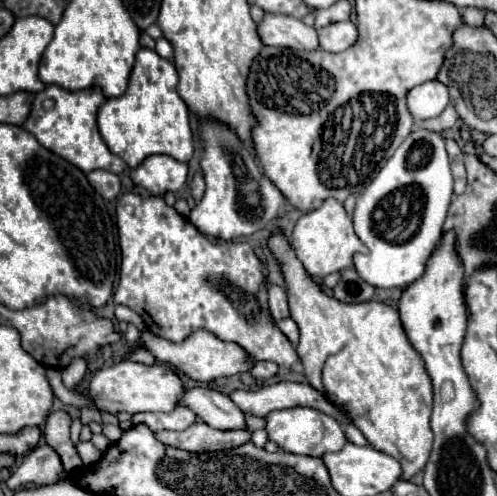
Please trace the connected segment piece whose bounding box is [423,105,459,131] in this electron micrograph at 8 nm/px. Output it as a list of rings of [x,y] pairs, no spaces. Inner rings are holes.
[[[449,105],[449,107],[439,115],[439,117],[423,121],[423,127],[425,127],[425,129],[429,129],[429,131],[443,131],[443,129],[453,127],[453,123],[455,123],[457,119],[459,119],[459,115],[457,115],[455,107],[453,107],[453,105]]]

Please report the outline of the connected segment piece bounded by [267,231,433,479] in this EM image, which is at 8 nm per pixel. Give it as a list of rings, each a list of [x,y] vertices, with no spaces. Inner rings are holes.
[[[281,231],[269,235],[267,247],[273,253],[273,257],[279,261],[279,267],[287,285],[291,319],[297,323],[301,331],[297,353],[327,355],[325,367],[323,367],[323,385],[325,385],[327,399],[333,403],[343,403],[345,411],[351,415],[353,423],[361,429],[367,441],[375,449],[395,457],[403,467],[403,479],[411,479],[417,471],[425,467],[431,453],[433,433],[429,427],[429,419],[433,409],[433,387],[421,355],[415,351],[415,347],[405,335],[397,309],[381,301],[363,301],[357,305],[357,303],[341,303],[335,297],[325,295],[323,287],[311,279],[311,275],[305,271],[305,267],[297,259],[285,233]]]

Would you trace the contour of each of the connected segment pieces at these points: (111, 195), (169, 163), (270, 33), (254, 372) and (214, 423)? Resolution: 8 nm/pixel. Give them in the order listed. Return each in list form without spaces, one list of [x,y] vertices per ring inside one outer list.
[[[95,169],[95,171],[91,171],[91,173],[87,173],[87,179],[89,179],[89,183],[93,185],[93,189],[101,195],[101,197],[105,197],[105,199],[115,199],[117,195],[119,195],[119,191],[121,191],[121,181],[119,181],[119,177],[115,175],[115,173],[111,173],[111,171],[103,171],[103,169]]]
[[[153,155],[131,171],[131,179],[145,187],[151,195],[165,195],[167,191],[177,193],[185,185],[187,171],[187,163],[169,155]]]
[[[265,15],[263,23],[257,29],[263,45],[289,47],[297,51],[319,49],[317,31],[289,15]]]
[[[259,361],[259,363],[255,363],[253,367],[251,367],[251,377],[255,377],[255,379],[269,379],[269,377],[273,377],[275,373],[279,371],[279,367],[277,365],[273,365],[273,363],[269,363],[269,361]]]
[[[205,387],[187,389],[187,393],[181,399],[181,405],[195,411],[207,425],[215,429],[243,429],[245,427],[243,411],[233,403],[233,399],[213,389],[205,389]]]

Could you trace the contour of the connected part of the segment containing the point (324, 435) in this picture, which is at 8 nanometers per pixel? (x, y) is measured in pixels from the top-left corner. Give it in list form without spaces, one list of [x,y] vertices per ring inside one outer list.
[[[293,407],[293,409],[283,409],[283,411],[273,411],[265,419],[267,419],[265,429],[269,433],[269,439],[275,441],[283,451],[289,451],[289,453],[321,457],[325,453],[341,451],[343,445],[347,443],[343,427],[333,417],[317,409],[311,409],[311,407]]]

